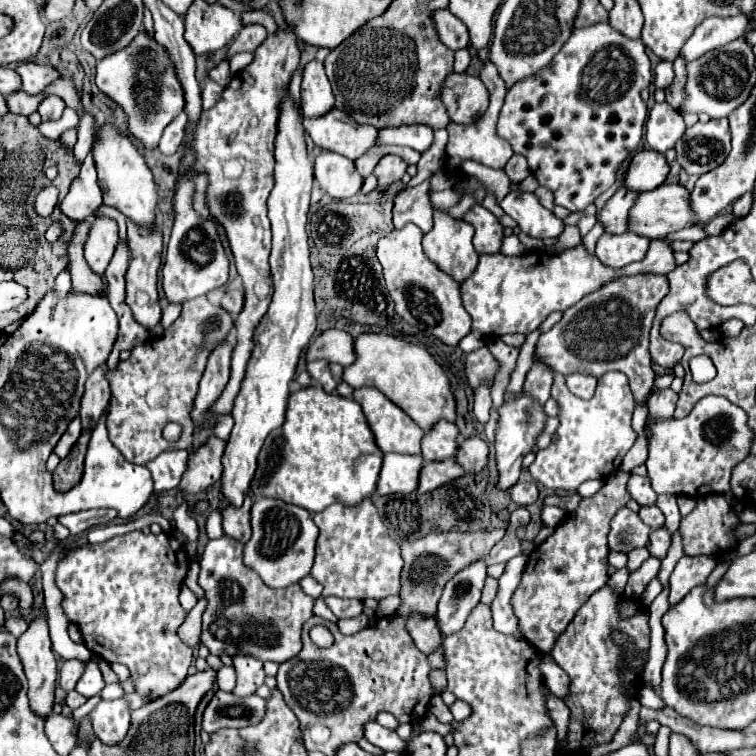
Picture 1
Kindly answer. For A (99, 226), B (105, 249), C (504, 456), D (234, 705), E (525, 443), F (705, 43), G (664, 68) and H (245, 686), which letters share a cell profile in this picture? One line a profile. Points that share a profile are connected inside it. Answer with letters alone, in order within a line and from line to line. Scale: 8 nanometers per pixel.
A B
C E
D
F
G
H

